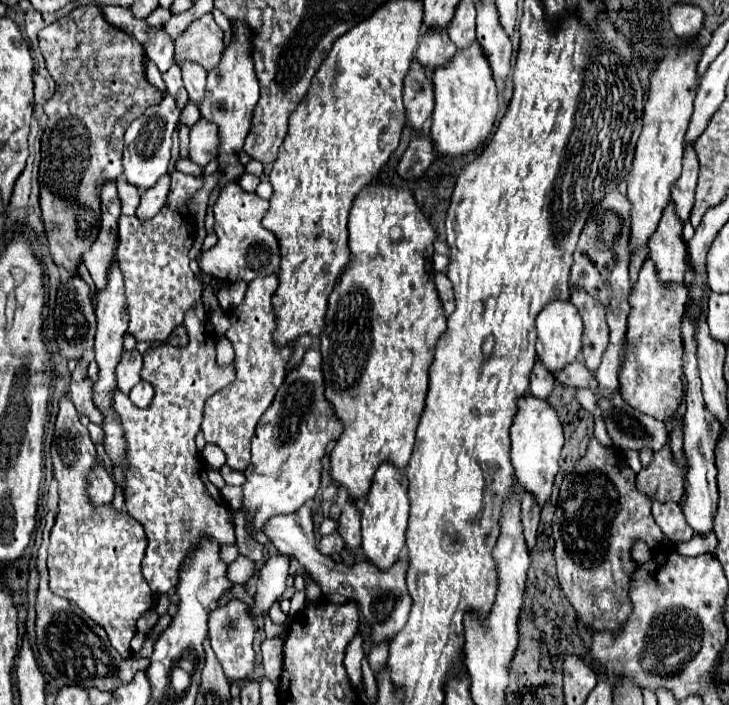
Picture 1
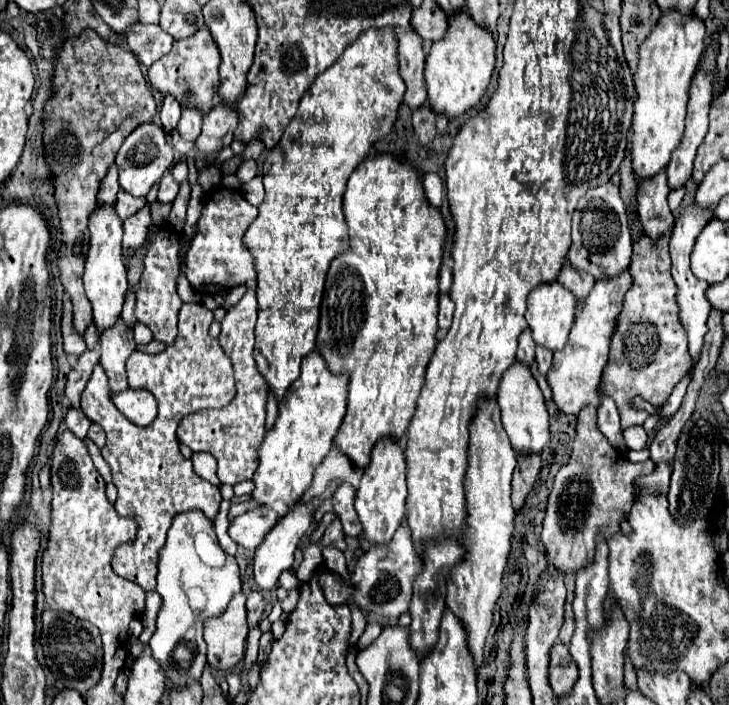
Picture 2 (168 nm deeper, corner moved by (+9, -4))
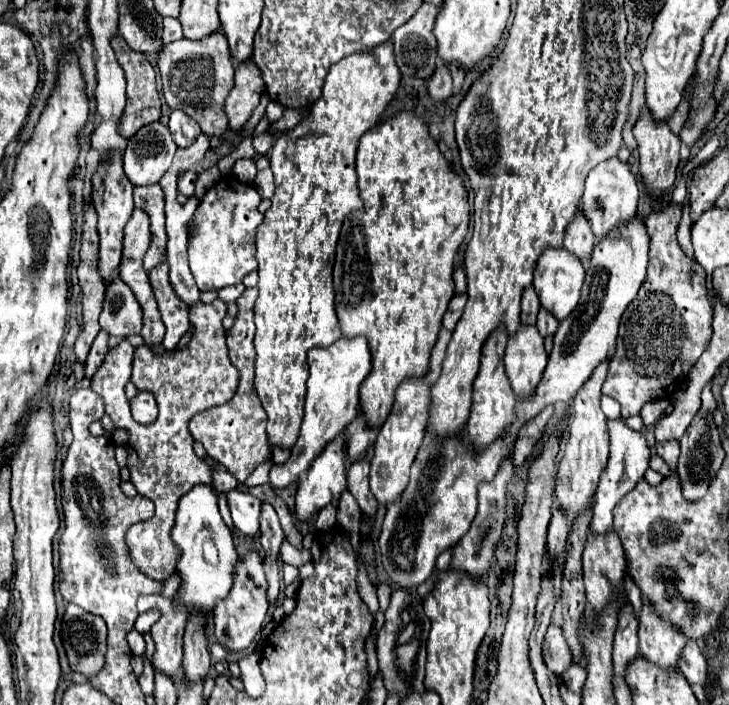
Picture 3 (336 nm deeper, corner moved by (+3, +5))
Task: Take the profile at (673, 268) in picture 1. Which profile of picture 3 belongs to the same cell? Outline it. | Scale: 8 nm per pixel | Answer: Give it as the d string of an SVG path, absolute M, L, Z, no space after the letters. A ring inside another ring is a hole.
M641 108L641 116L633 126L633 136L637 140L637 150L639 150L639 162L641 162L641 176L645 186L649 188L653 198L659 198L663 190L671 188L675 182L675 170L679 164L679 138L669 130L667 122L657 122L649 108Z

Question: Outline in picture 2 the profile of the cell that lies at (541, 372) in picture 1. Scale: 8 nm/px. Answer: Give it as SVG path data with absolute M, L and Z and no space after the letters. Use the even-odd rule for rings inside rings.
M525 331L521 337L519 337L519 349L517 349L517 361L531 367L533 361L535 361L535 343L531 339L531 333Z

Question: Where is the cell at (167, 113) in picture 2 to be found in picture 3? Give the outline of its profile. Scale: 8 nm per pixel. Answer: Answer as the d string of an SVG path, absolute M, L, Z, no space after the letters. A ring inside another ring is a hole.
M171 110L169 132L173 136L173 142L179 148L187 148L197 140L197 136L201 134L201 128L199 128L197 122L193 122L193 118L183 114L181 110Z

